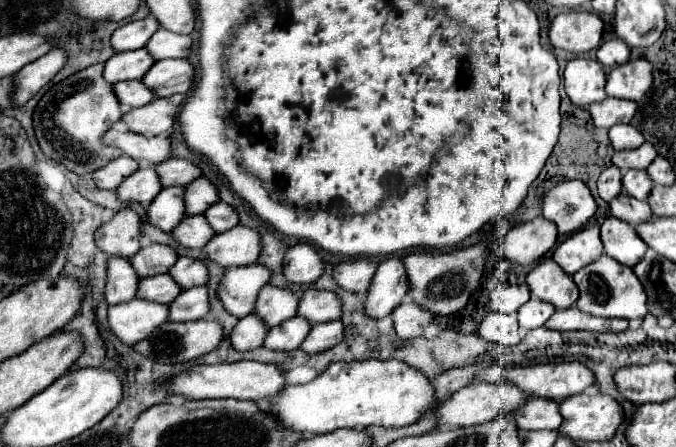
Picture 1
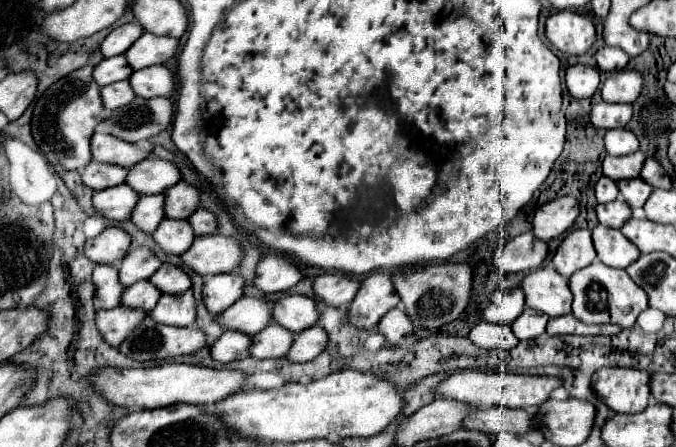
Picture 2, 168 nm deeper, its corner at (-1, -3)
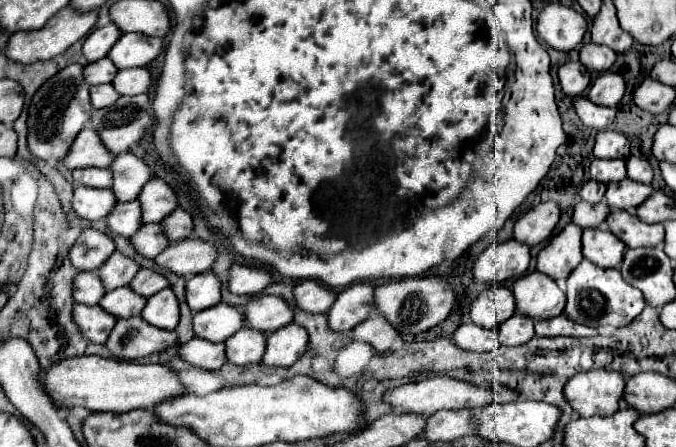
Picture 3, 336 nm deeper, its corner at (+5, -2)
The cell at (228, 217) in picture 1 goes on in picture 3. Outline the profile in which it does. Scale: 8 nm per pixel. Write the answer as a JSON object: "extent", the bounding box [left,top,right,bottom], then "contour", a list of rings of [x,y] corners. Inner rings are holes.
{"extent":[163,208,193,242],"contour":[[[177,208],[173,214],[169,214],[163,220],[163,226],[165,226],[165,234],[169,236],[171,242],[185,240],[185,238],[193,236],[193,218],[183,208]]]}

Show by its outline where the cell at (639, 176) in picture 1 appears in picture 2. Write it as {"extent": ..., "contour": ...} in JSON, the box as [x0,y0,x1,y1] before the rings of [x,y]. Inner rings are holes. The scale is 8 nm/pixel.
{"extent":[617,177,653,209],"contour":[[[635,177],[635,179],[623,179],[623,181],[617,183],[617,187],[619,187],[619,191],[621,191],[625,203],[627,203],[631,209],[643,207],[645,201],[649,199],[651,191],[653,191],[653,187],[647,185],[641,177]]]}

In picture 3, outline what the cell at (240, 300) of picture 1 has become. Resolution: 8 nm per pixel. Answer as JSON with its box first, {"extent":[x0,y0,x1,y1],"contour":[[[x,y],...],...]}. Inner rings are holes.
{"extent":[187,272,221,312],"contour":[[[213,272],[197,274],[187,280],[187,304],[193,312],[201,312],[221,302],[221,282]]]}

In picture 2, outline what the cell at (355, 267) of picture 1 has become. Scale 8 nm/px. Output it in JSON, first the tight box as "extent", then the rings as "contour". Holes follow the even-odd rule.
{"extent":[313,273,359,307],"contour":[[[323,273],[313,281],[317,299],[331,307],[347,307],[355,297],[355,289],[359,289],[359,281],[341,273]]]}

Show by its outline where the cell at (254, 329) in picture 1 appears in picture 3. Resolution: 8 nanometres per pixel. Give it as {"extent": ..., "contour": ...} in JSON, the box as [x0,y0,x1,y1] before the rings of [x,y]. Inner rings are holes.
{"extent":[179,338,227,370],"contour":[[[193,338],[187,344],[183,344],[179,354],[183,360],[203,370],[219,370],[227,362],[223,342],[209,342],[201,338]]]}

